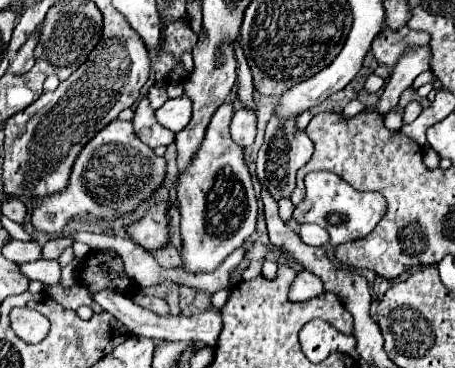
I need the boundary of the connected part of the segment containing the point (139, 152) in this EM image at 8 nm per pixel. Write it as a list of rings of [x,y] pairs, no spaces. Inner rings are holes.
[[[115,119],[111,123],[111,127],[103,129],[99,135],[95,135],[95,139],[91,139],[91,143],[87,143],[87,147],[83,147],[79,159],[75,161],[75,167],[71,173],[71,183],[69,183],[67,191],[61,191],[59,195],[41,199],[41,203],[35,205],[33,215],[31,215],[31,223],[39,231],[55,233],[55,231],[61,231],[79,213],[87,213],[87,215],[95,215],[95,217],[103,217],[103,219],[119,217],[119,215],[135,209],[143,199],[147,199],[159,187],[159,183],[163,181],[163,175],[165,175],[165,159],[157,157],[153,153],[153,149],[149,145],[145,145],[135,135],[133,123]]]

